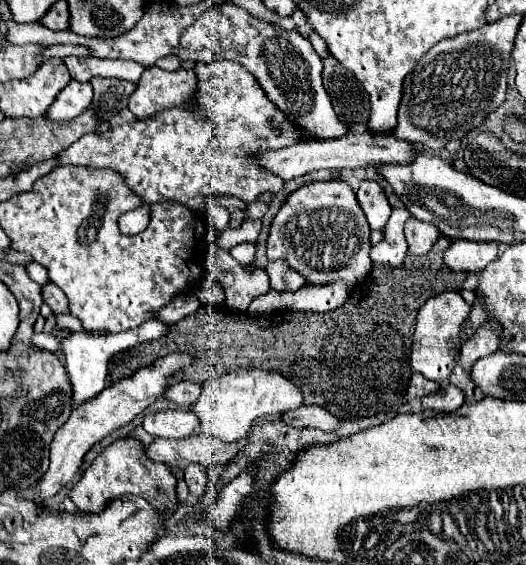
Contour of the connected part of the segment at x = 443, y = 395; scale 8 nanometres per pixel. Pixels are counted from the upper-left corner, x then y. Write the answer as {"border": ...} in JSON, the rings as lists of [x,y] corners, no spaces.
{"border":[[[441,385],[437,393],[433,395],[427,395],[423,401],[423,409],[435,409],[435,411],[455,411],[459,409],[459,405],[465,403],[465,393],[455,387],[455,385]]]}

